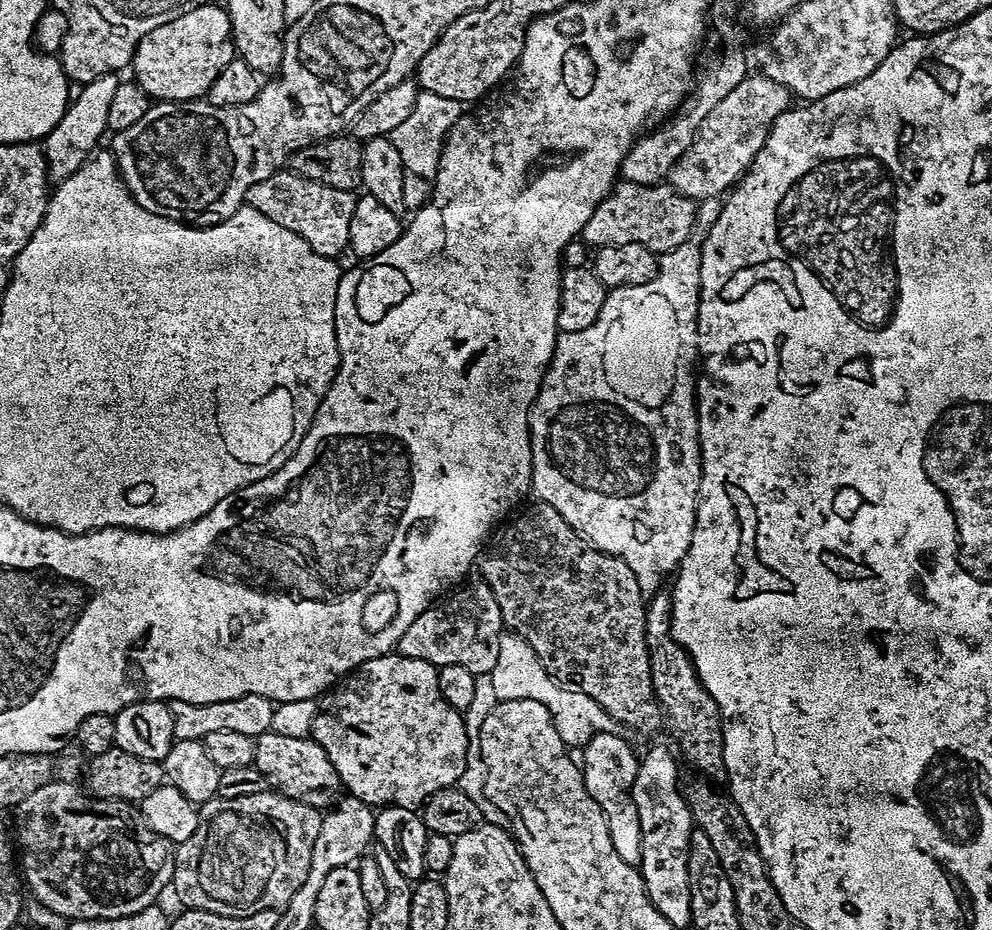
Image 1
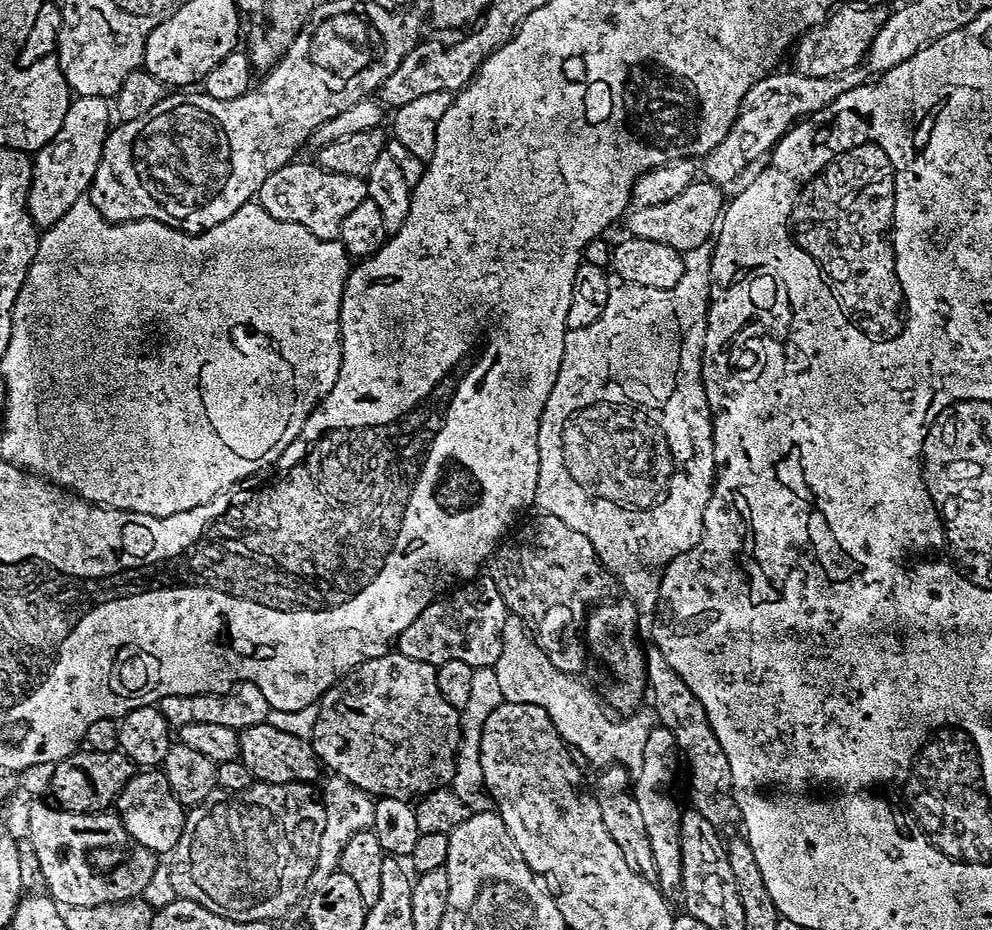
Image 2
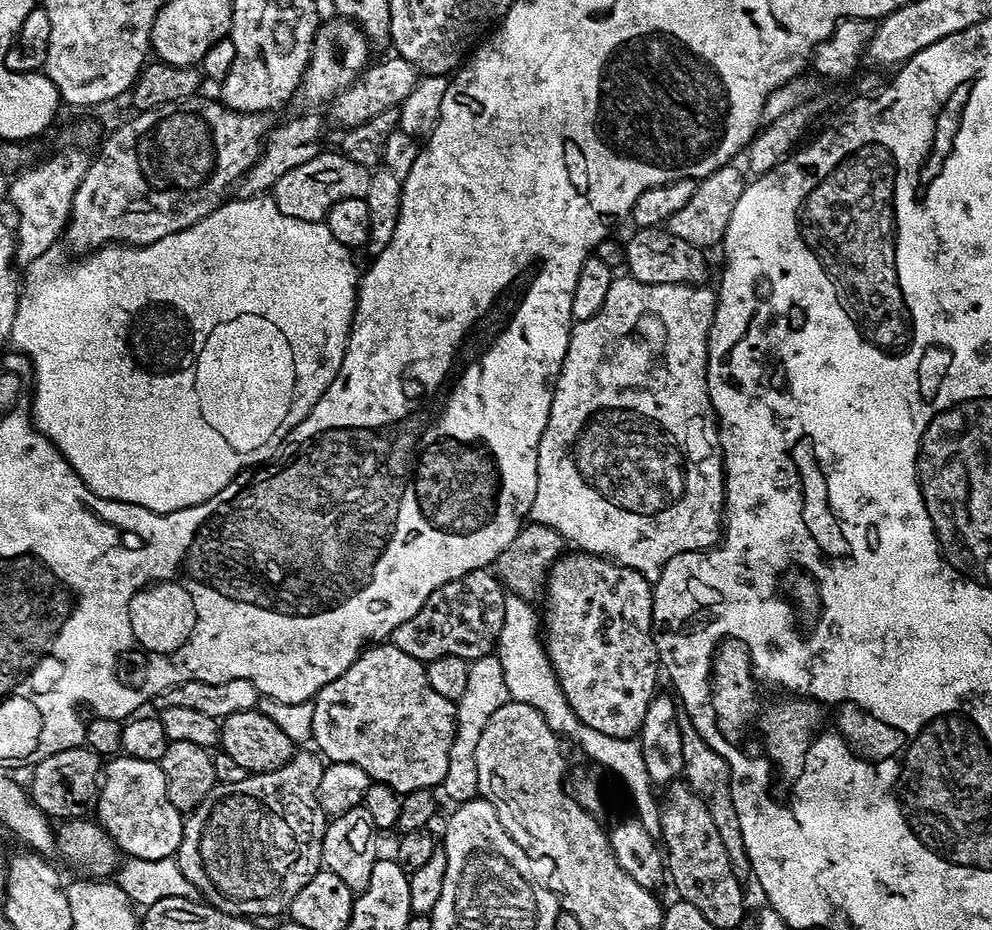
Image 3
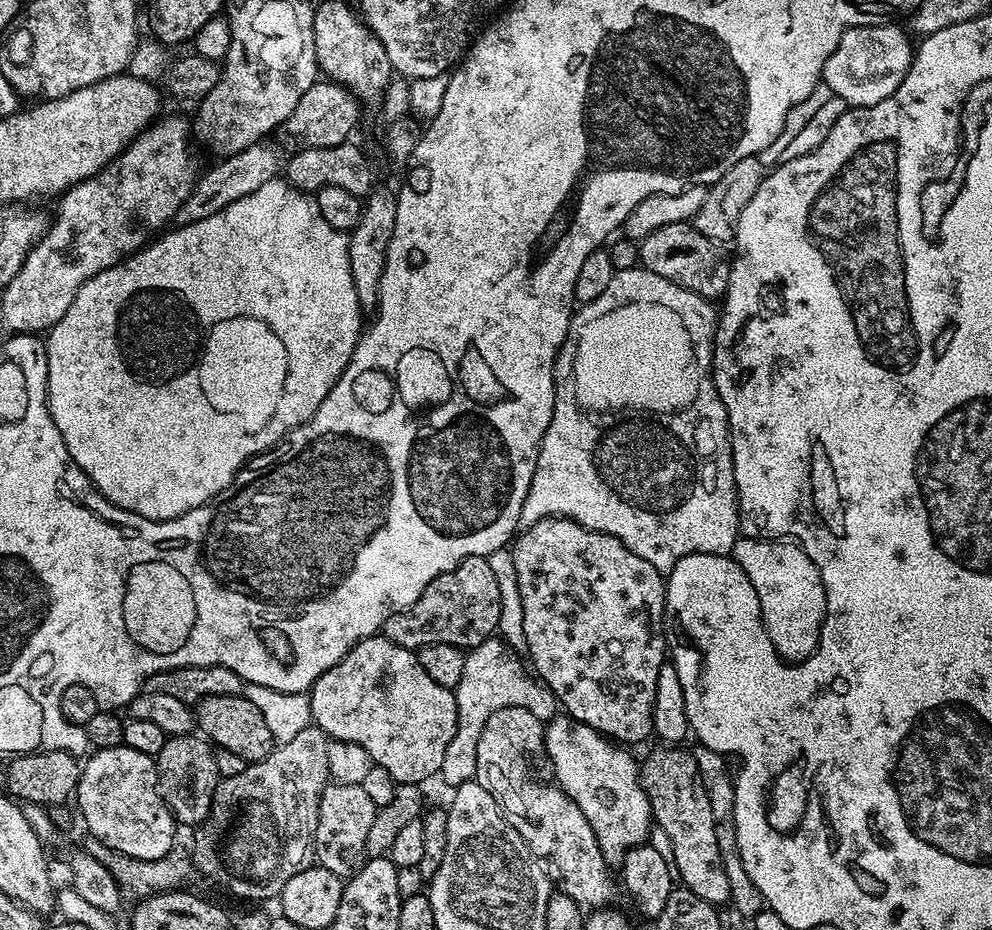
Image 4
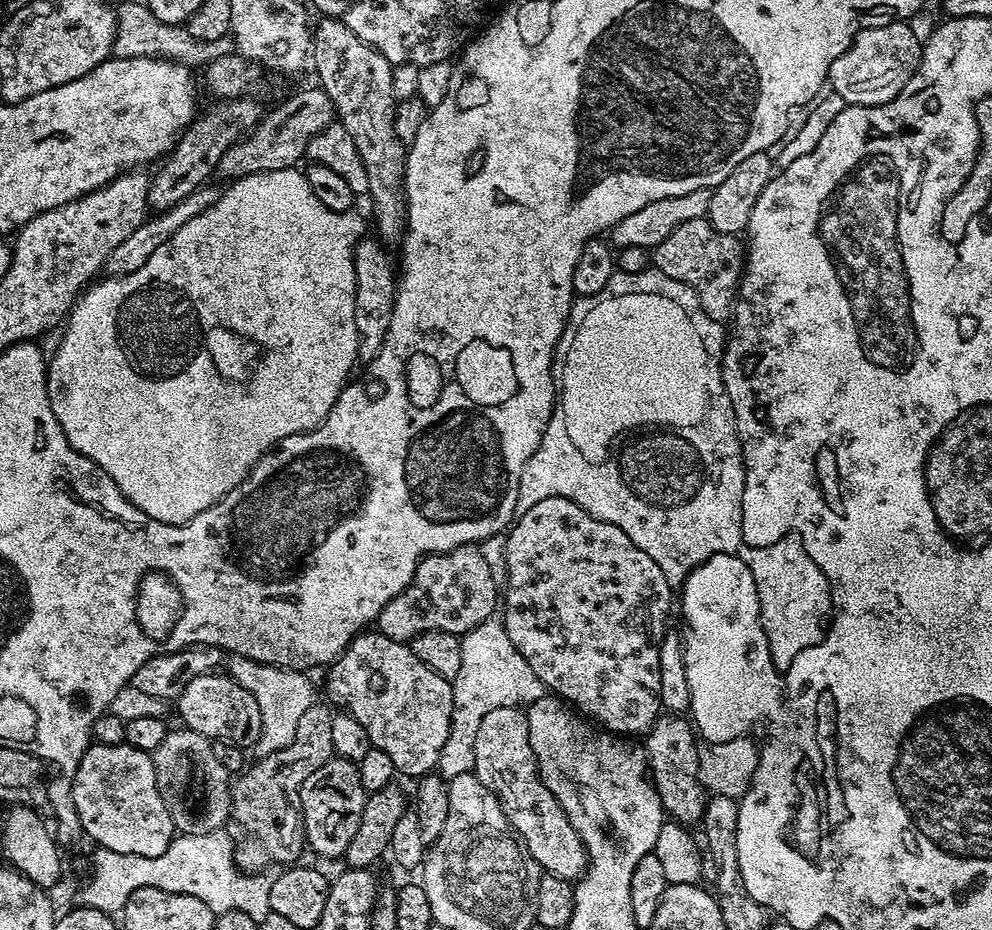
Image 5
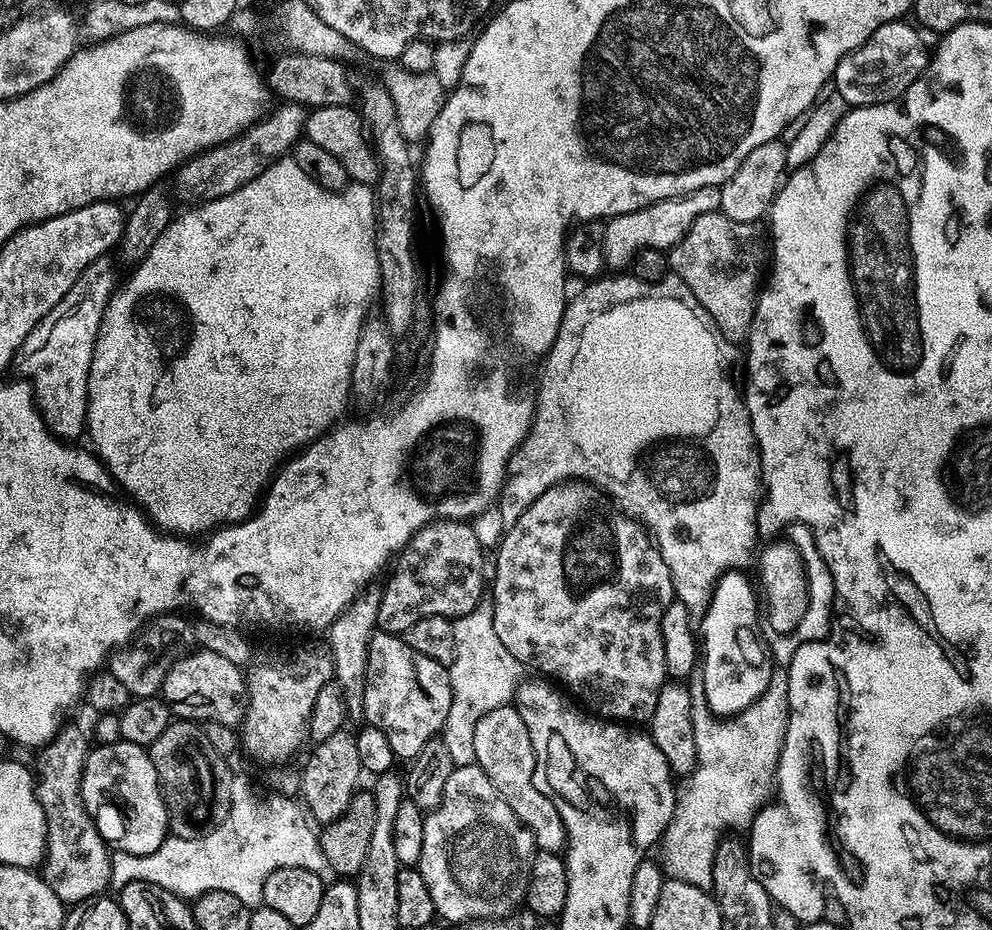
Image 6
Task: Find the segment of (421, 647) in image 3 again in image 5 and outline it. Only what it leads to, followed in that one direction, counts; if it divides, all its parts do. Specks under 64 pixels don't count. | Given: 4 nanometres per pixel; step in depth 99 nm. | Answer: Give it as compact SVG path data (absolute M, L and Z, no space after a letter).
M463 544L449 552L423 557L416 567L412 581L398 595L390 598L390 602L386 602L374 624L383 636L399 644L408 644L414 638L418 638L418 634L430 630L463 634L474 630L482 622L493 619L495 612L492 611L496 608L496 600L498 608L498 585L490 574L490 566L486 566L486 558L482 558L479 547Z

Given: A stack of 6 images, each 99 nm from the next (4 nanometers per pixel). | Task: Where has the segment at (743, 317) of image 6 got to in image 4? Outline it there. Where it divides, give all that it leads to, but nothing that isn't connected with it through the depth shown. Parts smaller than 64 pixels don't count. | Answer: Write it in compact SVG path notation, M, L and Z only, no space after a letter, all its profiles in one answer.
M691 223L662 226L662 230L654 230L654 234L639 241L638 245L639 263L643 268L709 302L719 301L728 288L732 269L729 257L724 257L724 252L720 249L723 247L717 241L706 238L706 234L702 234Z

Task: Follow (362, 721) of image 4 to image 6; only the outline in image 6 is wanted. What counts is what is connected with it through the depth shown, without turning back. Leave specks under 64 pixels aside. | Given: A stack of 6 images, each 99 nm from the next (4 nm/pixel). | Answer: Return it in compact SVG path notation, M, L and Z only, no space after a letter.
M379 630L373 632L369 638L365 666L364 720L386 736L386 742L390 742L390 750L394 750L396 757L404 762L413 761L426 742L443 733L446 714L450 714L451 701L452 683L445 665L434 662L434 658L426 658L426 654L418 654L418 650L406 646L399 635Z

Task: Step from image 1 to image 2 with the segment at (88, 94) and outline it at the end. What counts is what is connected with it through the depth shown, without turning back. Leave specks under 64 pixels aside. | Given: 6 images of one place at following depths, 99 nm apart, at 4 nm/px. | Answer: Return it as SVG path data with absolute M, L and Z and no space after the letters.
M76 96L62 118L62 130L31 157L32 185L28 187L28 213L37 229L54 226L74 202L85 199L102 158L102 146L110 131L110 104L103 96Z

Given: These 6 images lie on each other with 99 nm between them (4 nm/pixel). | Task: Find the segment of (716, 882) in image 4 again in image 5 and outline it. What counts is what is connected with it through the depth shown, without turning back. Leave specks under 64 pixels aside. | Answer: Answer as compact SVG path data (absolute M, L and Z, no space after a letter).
M661 714L642 740L648 770L654 781L664 811L677 825L701 823L706 803L706 789L700 782L700 754L698 736L693 725L680 714Z

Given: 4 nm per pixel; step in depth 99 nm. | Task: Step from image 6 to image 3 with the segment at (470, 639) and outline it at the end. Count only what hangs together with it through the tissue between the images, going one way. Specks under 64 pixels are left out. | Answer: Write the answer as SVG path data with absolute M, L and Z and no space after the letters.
M489 654L471 661L470 678L466 682L466 691L456 704L456 737L450 746L450 763L446 766L446 778L442 791L452 802L477 799L478 770L476 769L476 747L478 738L482 738L482 730L486 730L486 722L510 697L506 690L506 674L502 674L502 662L495 654Z

